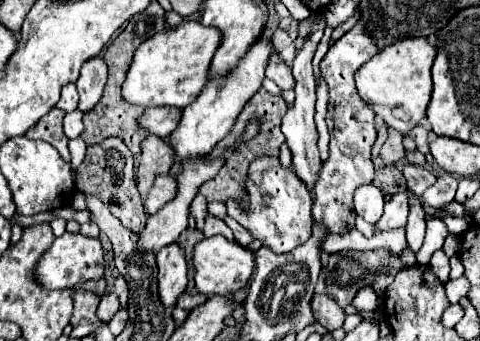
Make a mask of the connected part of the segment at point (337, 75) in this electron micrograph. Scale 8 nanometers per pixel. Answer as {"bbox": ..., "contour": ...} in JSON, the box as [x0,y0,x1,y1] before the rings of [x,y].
{"bbox":[313,25,379,233],"contour":[[[355,25],[341,39],[337,39],[327,55],[321,61],[321,73],[329,85],[329,109],[327,109],[327,127],[331,133],[329,157],[321,167],[319,183],[315,185],[315,203],[313,219],[323,223],[331,233],[347,233],[355,227],[355,209],[353,209],[353,191],[359,185],[373,183],[373,163],[371,147],[375,143],[377,131],[373,127],[373,111],[357,95],[353,73],[367,63],[379,49],[369,39],[369,35]]]}

